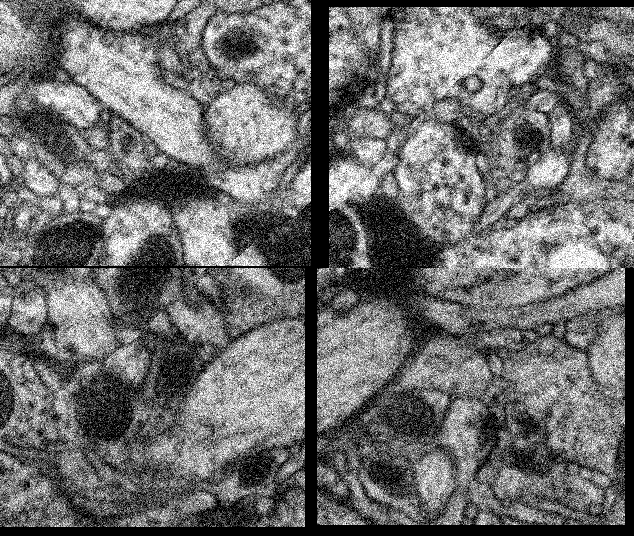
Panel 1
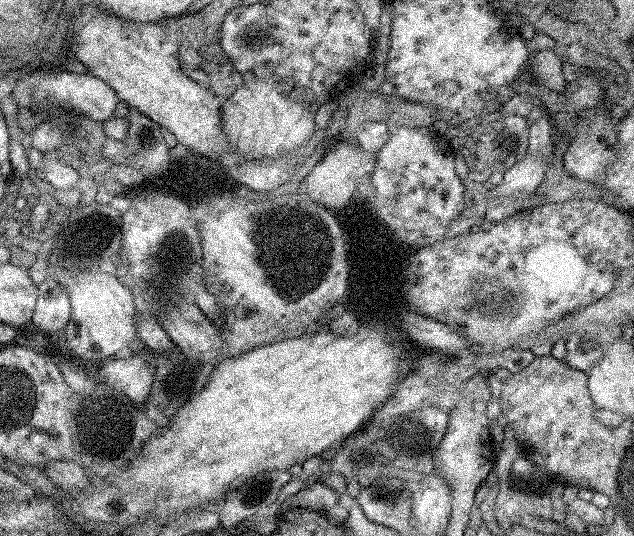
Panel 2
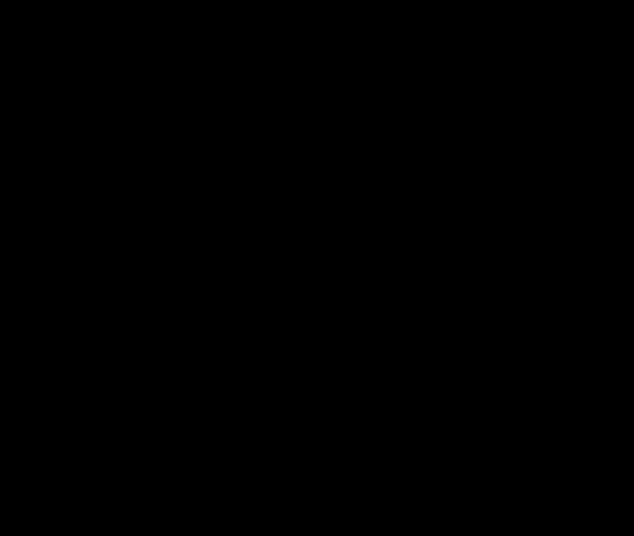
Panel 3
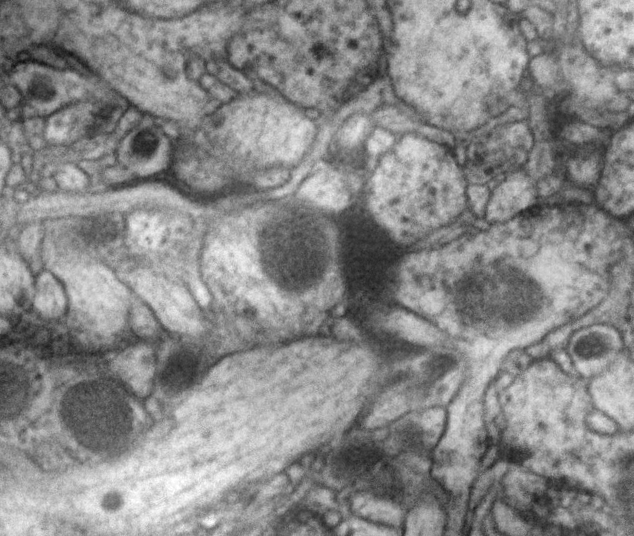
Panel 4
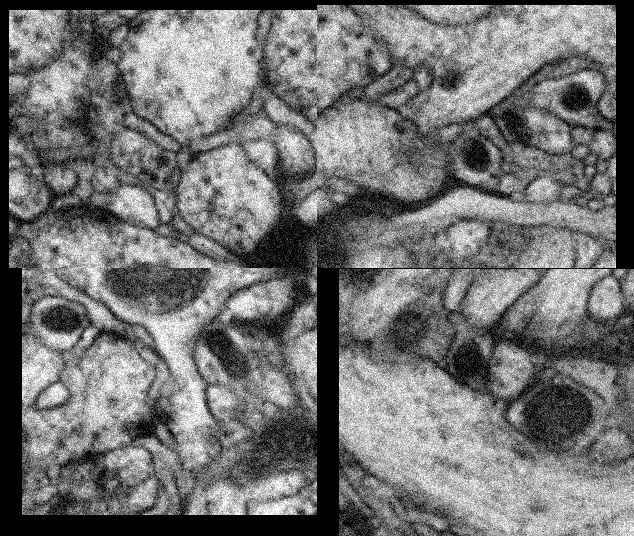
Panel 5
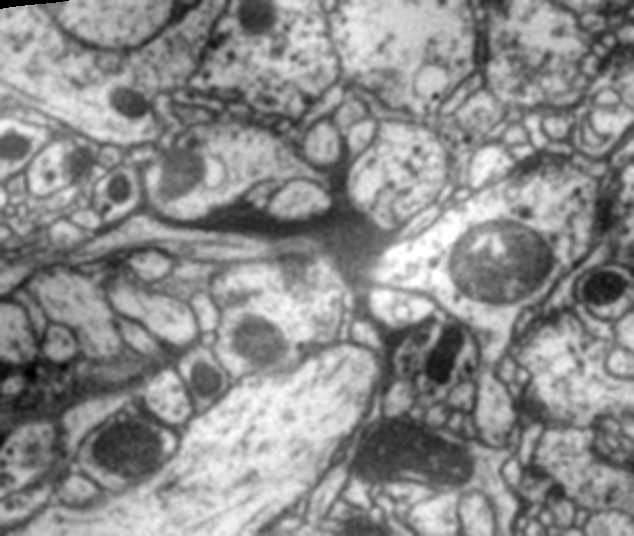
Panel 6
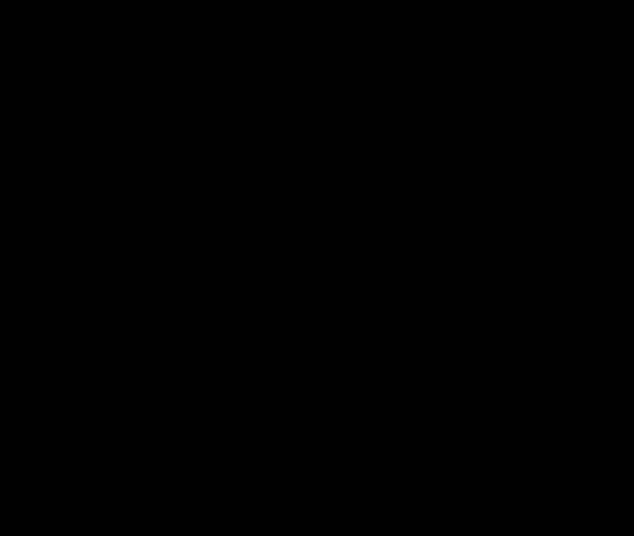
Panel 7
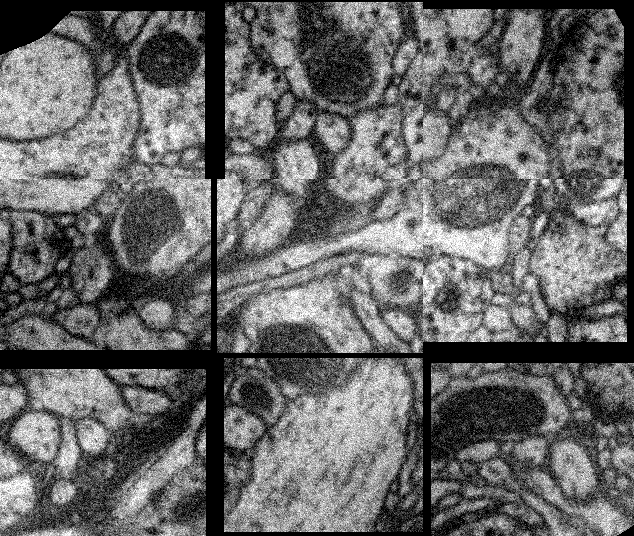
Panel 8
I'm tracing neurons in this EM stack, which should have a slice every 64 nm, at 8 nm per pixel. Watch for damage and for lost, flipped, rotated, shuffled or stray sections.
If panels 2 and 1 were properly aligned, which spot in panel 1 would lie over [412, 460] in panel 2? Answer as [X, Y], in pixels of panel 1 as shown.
[413, 439]

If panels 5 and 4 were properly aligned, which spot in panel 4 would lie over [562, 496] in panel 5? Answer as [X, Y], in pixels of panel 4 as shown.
[88, 491]

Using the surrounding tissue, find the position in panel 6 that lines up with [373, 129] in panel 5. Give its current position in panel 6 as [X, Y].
[216, 141]

